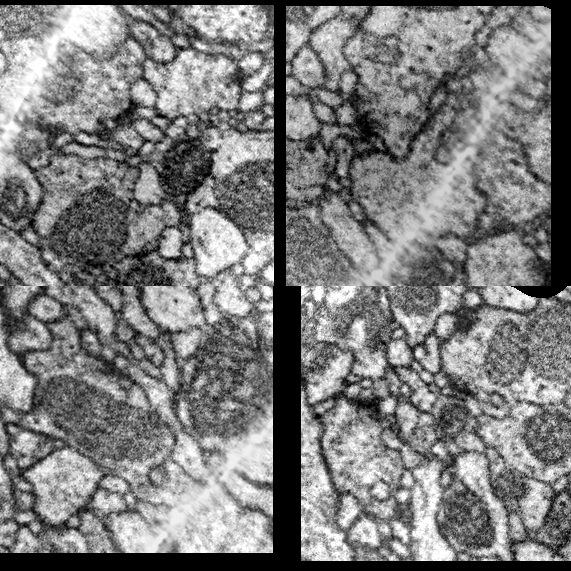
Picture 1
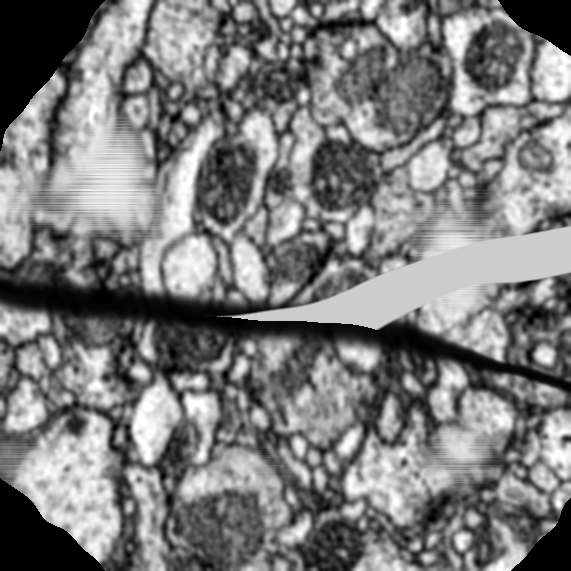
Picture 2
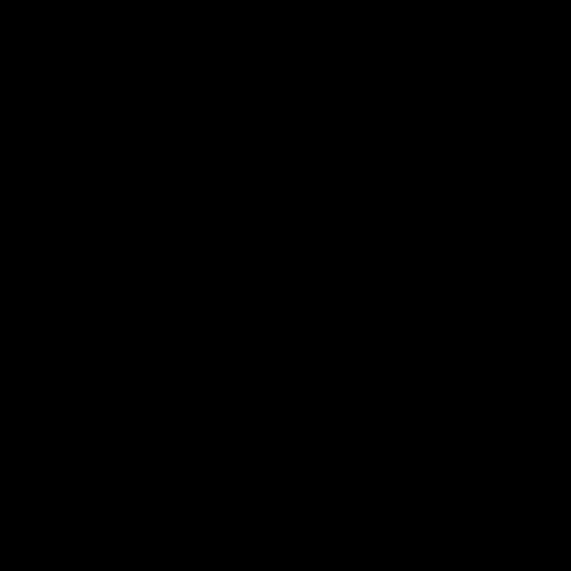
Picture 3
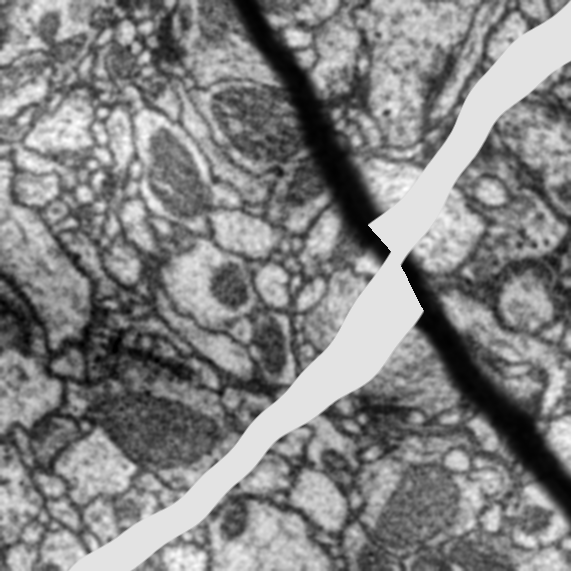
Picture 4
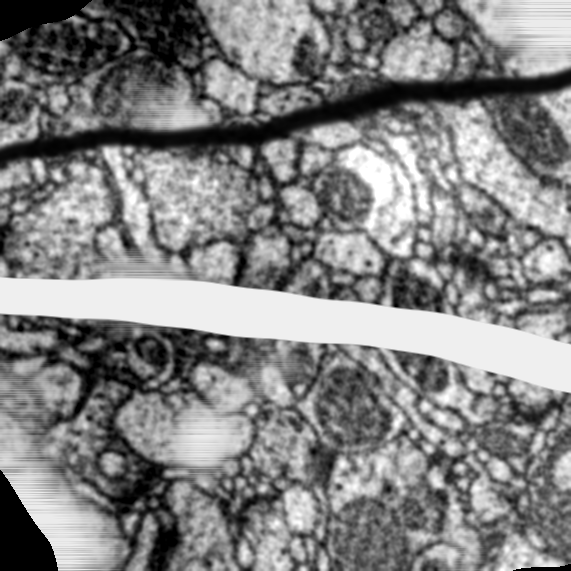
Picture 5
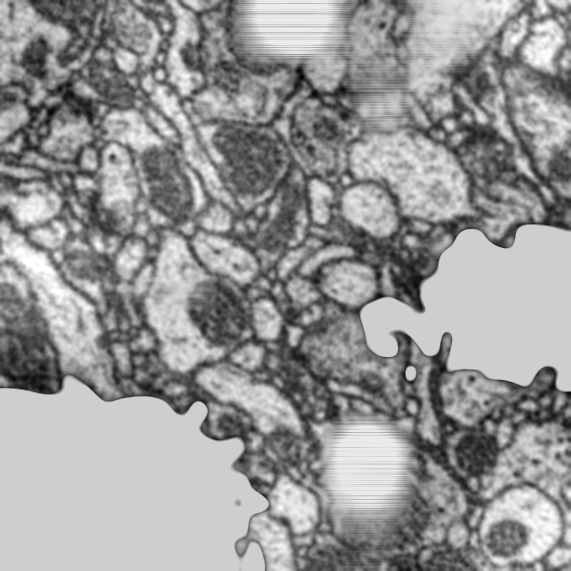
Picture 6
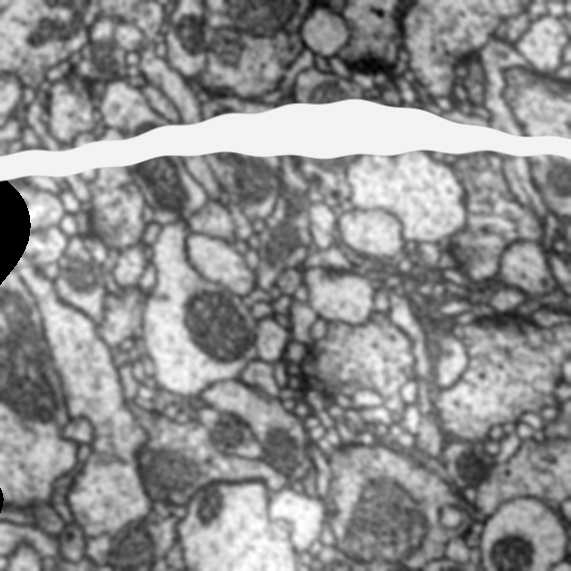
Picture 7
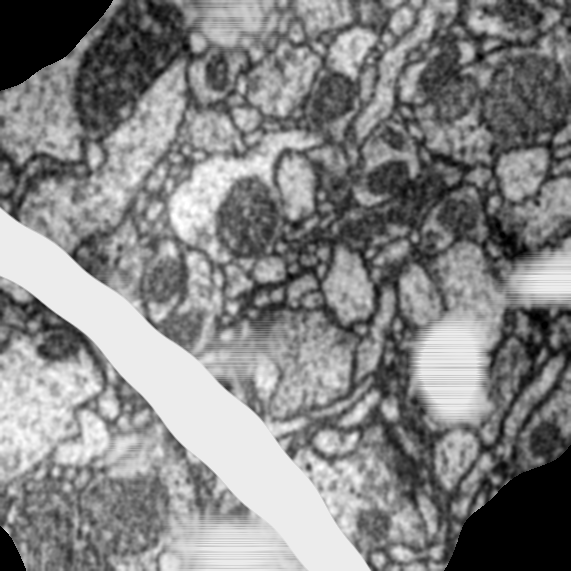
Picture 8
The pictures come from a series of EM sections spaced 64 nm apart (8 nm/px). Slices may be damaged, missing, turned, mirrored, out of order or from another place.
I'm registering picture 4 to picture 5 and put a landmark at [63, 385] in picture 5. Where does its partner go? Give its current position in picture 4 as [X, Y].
[521, 301]

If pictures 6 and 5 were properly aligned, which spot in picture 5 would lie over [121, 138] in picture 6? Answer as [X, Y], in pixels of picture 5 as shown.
[479, 397]

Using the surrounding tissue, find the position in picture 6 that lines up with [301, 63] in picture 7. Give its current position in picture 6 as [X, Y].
[301, 94]

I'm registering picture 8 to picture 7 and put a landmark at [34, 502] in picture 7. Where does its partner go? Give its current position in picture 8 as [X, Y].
[16, 147]

